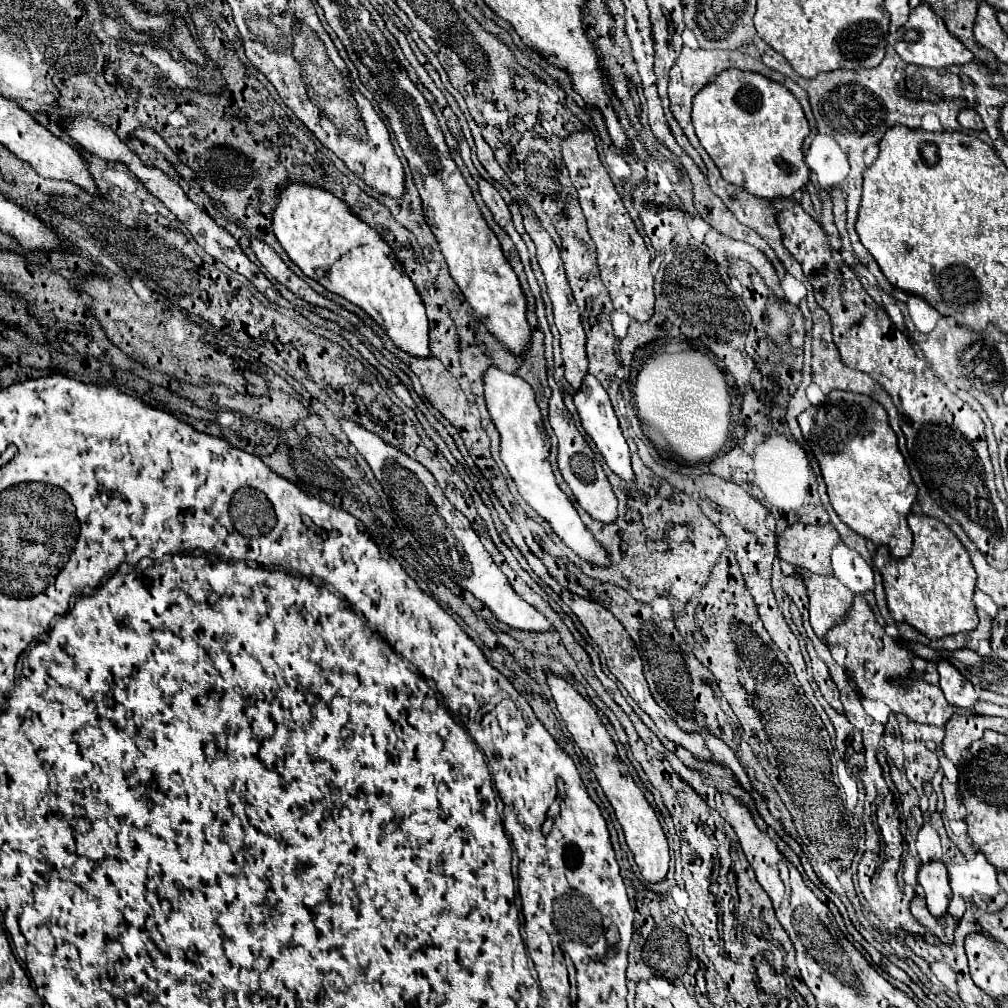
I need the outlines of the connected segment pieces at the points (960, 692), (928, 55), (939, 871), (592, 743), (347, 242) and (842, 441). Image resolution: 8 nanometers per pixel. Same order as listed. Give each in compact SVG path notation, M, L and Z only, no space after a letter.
M941 660L937 664L937 670L939 670L939 688L943 690L945 698L949 704L953 706L959 706L959 708L971 708L977 700L977 692L973 690L971 682L965 680L953 664L949 664L947 660Z
M921 2L915 10L911 10L907 24L903 24L897 30L895 50L901 56L901 60L905 60L907 64L915 64L923 68L947 68L953 64L967 64L973 60L973 54L961 44L959 38L955 38L945 28L945 22L941 20L941 16L937 16L925 2Z
M929 862L919 868L919 884L925 890L927 908L933 916L945 916L951 900L949 874L943 862Z
M547 674L547 682L549 682L551 694L553 694L553 700L557 704L561 718L565 720L565 724L567 724L573 740L581 748L583 756L589 760L593 774L597 776L609 804L613 806L619 824L623 826L627 846L635 856L635 862L641 870L641 876L651 884L663 882L665 876L667 876L671 858L669 858L669 842L667 842L667 836L665 836L663 826L659 822L659 814L647 802L641 788L635 784L633 776L629 774L629 768L623 764L623 760L617 754L617 746L615 746L613 738L609 736L607 728L601 724L601 718L591 708L591 704L569 682L565 682L561 676Z
M289 180L279 188L279 200L273 210L273 232L305 276L363 308L387 330L401 350L421 358L429 356L429 322L413 282L389 244L381 240L381 234L359 220L359 216L353 216L345 202L325 192L325 188Z
M833 390L819 408L807 408L799 416L799 426L819 462L831 506L841 520L877 546L889 546L893 558L909 556L913 540L907 514L915 502L917 486L897 448L885 408L869 396Z

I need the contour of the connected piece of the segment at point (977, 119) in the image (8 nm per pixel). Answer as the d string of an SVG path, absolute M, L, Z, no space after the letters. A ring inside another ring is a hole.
M963 108L963 110L959 112L959 124L961 124L963 128L969 128L969 130L977 130L977 132L983 130L981 116L977 116L977 112L973 112L971 108Z

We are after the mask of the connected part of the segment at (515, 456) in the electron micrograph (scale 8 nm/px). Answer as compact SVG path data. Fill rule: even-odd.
M489 366L485 370L483 394L485 394L485 404L491 414L491 420L501 434L501 460L507 466L511 478L515 480L517 490L523 496L523 500L541 518L545 518L553 526L557 536L569 548L573 548L581 558L593 562L595 566L607 566L609 558L607 558L605 550L595 542L591 532L581 522L577 510L573 508L569 498L561 492L561 488L555 482L555 476L553 476L551 464L549 464L551 440L545 434L539 406L535 402L535 394L533 394L531 386L517 374L507 374L507 372L501 372L497 366Z

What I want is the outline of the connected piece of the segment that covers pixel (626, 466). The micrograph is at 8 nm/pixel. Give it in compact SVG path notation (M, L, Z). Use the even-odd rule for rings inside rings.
M587 374L581 388L575 392L573 396L573 402L575 402L575 408L579 412L579 418L581 418L581 426L583 430L587 432L587 436L595 442L597 450L601 452L601 456L605 458L607 466L623 480L633 480L633 470L631 470L631 460L629 460L629 446L621 434L621 428L619 428L619 420L613 412L613 406L609 402L609 396L605 392L605 388L599 384L599 380L593 376L593 374Z

